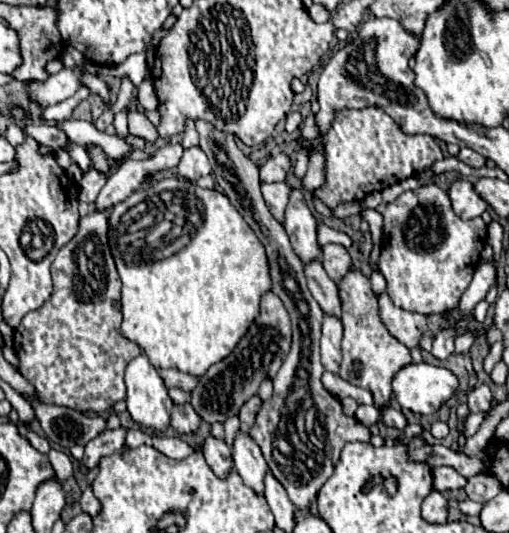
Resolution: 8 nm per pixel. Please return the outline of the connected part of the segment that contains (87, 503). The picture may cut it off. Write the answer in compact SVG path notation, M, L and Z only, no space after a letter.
M90 486L84 490L84 494L82 494L82 498L80 498L80 508L82 508L82 512L86 512L86 514L90 514L90 516L96 516L96 514L100 512L100 502L98 502L96 496L92 494L92 488L90 488Z

